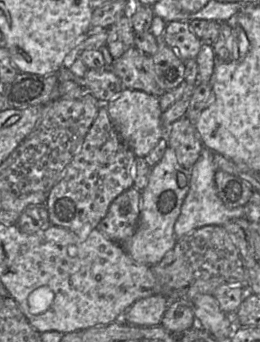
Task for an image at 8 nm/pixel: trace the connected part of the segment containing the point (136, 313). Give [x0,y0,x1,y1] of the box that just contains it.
[123,294,169,326]

